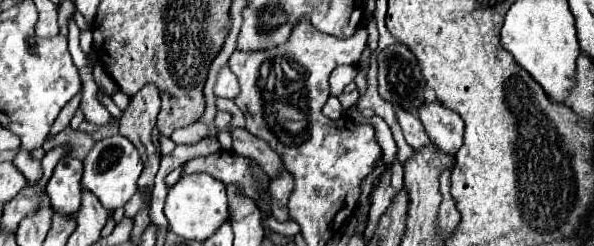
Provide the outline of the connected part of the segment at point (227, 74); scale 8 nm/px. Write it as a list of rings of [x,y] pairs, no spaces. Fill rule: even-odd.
[[[227,65],[221,67],[221,71],[217,75],[217,83],[215,83],[215,95],[233,99],[237,95],[237,91],[239,91],[239,85],[237,85],[237,77],[233,75],[233,71]]]

